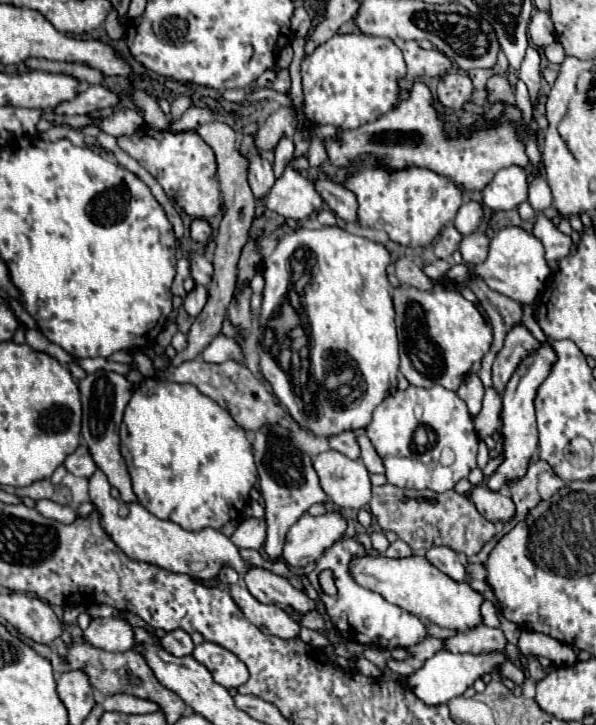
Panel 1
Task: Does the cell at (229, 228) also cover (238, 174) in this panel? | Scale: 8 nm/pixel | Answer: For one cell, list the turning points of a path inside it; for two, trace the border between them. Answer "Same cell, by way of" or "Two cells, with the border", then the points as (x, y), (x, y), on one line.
Same cell, by way of (236, 205)

